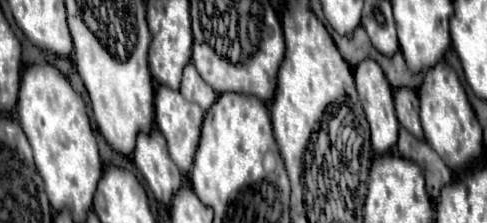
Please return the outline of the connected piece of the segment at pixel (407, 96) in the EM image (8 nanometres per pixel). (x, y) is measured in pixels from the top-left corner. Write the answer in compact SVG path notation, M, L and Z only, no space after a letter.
M413 88L395 90L395 110L401 126L405 126L413 136L423 138L423 128L419 120L419 98Z

